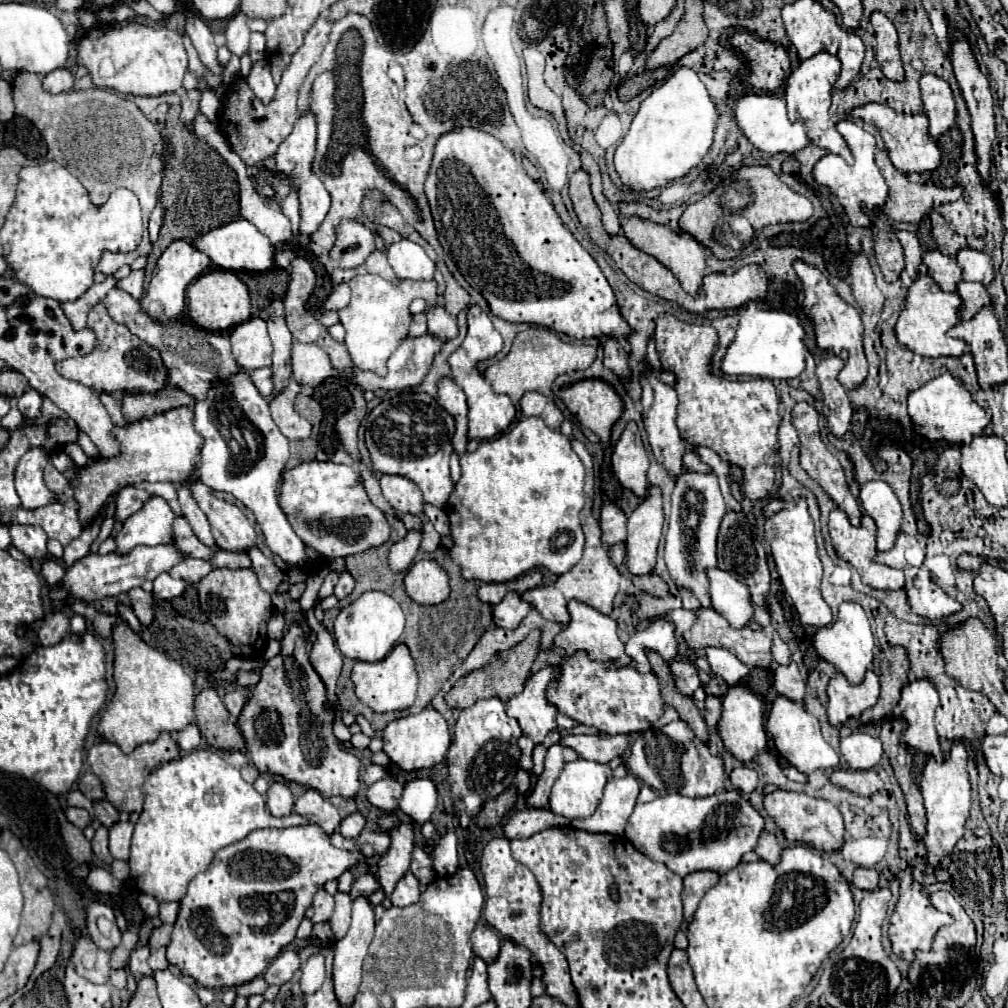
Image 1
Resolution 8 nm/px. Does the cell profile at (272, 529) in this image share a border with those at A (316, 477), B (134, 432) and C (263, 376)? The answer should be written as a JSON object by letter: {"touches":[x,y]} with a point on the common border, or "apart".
{"A":{"touches":[288,520]},"B":{"touches":[202,437]},"C":{"touches":[256,387]}}

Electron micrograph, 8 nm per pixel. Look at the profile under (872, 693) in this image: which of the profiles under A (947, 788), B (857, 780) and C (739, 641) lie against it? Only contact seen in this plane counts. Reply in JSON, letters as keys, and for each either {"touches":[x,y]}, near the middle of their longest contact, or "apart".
{"A":"apart","B":"apart","C":"apart"}

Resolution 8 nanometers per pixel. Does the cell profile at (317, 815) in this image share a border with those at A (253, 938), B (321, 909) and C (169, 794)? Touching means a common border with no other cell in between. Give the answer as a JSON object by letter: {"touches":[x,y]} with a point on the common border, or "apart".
{"A":{"touches":[320,827]},"B":"apart","C":{"touches":[303,816]}}

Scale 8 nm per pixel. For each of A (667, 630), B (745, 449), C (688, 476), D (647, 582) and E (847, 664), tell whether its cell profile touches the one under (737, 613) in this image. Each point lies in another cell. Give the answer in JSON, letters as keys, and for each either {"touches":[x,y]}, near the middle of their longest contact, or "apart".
{"A":"apart","B":"apart","C":{"touches":[709,584]},"D":"apart","E":"apart"}

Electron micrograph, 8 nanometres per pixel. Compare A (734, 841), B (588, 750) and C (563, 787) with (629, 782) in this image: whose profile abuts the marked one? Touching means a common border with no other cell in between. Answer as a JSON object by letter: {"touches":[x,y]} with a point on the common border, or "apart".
{"A":{"touches":[629,817]},"B":"apart","C":{"touches":[597,805]}}

